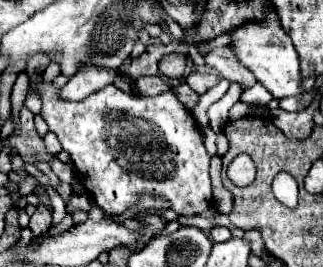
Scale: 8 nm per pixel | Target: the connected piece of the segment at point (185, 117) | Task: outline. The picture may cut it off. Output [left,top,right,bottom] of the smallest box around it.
[37,80,213,216]

